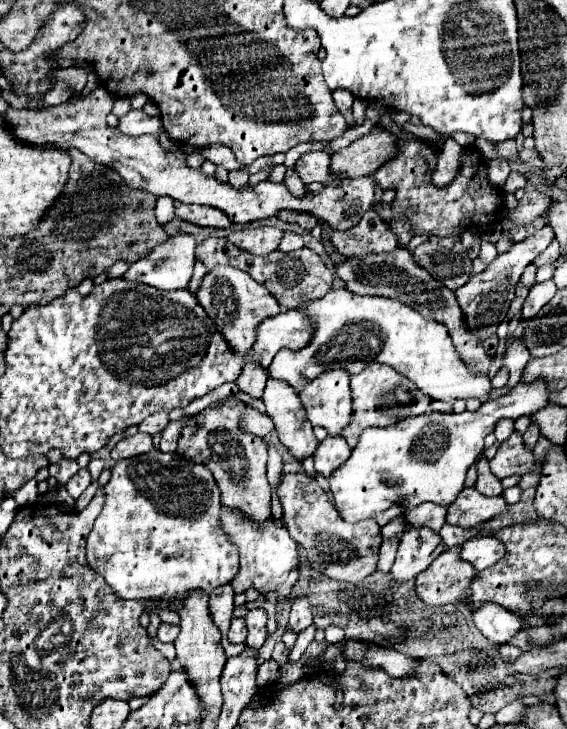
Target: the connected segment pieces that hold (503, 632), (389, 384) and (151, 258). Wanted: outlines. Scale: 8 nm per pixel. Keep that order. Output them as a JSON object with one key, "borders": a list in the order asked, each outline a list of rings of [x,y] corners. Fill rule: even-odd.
{"borders":[[[[490,602],[472,610],[472,622],[486,638],[496,644],[510,642],[510,638],[522,628],[522,622],[518,616],[514,616],[514,612]]],[[[372,362],[368,364],[368,368],[364,368],[364,372],[360,372],[358,376],[352,376],[352,400],[354,400],[354,418],[352,424],[342,432],[342,438],[346,438],[348,446],[354,448],[358,444],[358,438],[362,434],[364,428],[368,426],[390,426],[392,422],[404,418],[404,416],[412,416],[412,414],[424,413],[430,404],[430,400],[424,400],[424,396],[416,390],[416,386],[410,380],[404,380],[404,376],[400,376],[394,368],[388,368],[386,364],[380,362]],[[419,401],[419,410],[416,404]]],[[[178,232],[168,236],[166,242],[158,244],[156,248],[152,248],[144,258],[136,260],[134,264],[130,264],[128,272],[124,274],[126,280],[134,280],[134,282],[142,282],[148,286],[156,286],[160,290],[180,290],[180,288],[188,288],[188,282],[192,278],[192,270],[194,270],[194,256],[196,250],[196,238],[194,234],[186,234],[186,232]]]]}

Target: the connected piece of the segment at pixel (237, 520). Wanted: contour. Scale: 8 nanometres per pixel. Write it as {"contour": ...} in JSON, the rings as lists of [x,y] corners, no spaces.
{"contour":[[[222,506],[220,520],[222,520],[222,530],[240,552],[240,572],[228,584],[234,588],[236,594],[246,592],[248,588],[256,588],[260,594],[276,592],[278,594],[278,600],[276,600],[278,623],[284,606],[290,602],[292,588],[300,578],[300,556],[298,556],[296,540],[290,536],[284,522],[278,522],[274,516],[270,516],[266,522],[256,522],[238,510]]]}

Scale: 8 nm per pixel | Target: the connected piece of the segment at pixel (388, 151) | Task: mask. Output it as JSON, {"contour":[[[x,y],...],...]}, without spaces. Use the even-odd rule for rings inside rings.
{"contour":[[[372,128],[370,134],[332,154],[330,172],[338,178],[370,176],[384,160],[388,160],[388,156],[392,156],[392,152],[396,152],[392,144],[396,144],[396,136],[390,130]]]}

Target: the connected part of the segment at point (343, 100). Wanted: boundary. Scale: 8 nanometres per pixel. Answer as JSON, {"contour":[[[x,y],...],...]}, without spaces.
{"contour":[[[338,88],[338,90],[334,92],[334,102],[336,102],[338,110],[340,110],[346,118],[352,118],[352,102],[354,102],[354,96],[352,96],[348,90]]]}

